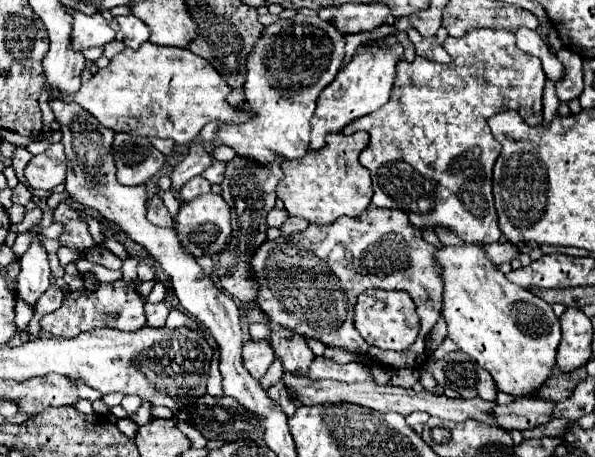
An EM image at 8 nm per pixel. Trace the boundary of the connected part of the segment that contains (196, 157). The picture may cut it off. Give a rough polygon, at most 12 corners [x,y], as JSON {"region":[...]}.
{"region":[[200,142],[191,143],[186,158],[170,174],[180,192],[190,178],[210,166],[212,156]]}

